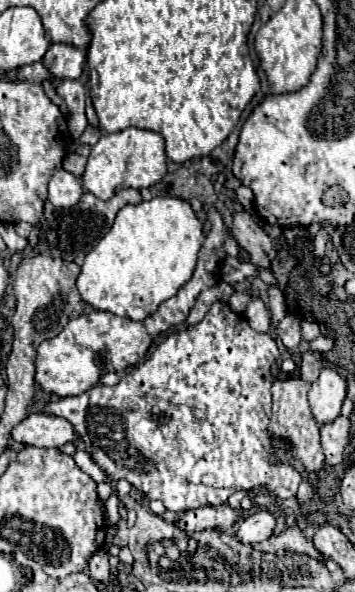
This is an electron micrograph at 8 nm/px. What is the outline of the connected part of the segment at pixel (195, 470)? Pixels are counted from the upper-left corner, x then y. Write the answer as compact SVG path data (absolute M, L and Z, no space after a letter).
M214 303L210 307L210 311L206 313L206 317L198 325L186 327L186 329L178 329L176 333L172 333L170 337L166 337L166 341L156 347L156 351L150 355L150 359L138 363L130 373L126 373L120 379L118 385L114 385L114 387L94 385L92 389L88 389L82 395L62 397L56 403L48 401L44 405L44 413L46 415L56 415L56 417L68 419L74 425L76 433L86 443L86 451L90 453L90 457L94 459L94 463L100 469L104 469L108 473L108 477L112 477L114 481L126 479L136 489L144 491L148 499L160 499L166 505L168 511L184 513L188 509L196 509L196 507L204 507L204 505L224 505L228 501L228 497L234 491L238 491L238 489L258 491L260 487L266 487L270 493L276 493L278 499L288 499L288 497L294 497L296 495L298 485L302 481L302 475L292 465L284 465L284 463L272 465L270 463L270 437L268 437L268 421L270 421L270 413L272 413L272 395L270 395L272 373L270 373L270 365L276 359L278 359L278 347L276 347L276 341L268 333L254 331L248 325L248 321L242 315L234 313L226 303Z

